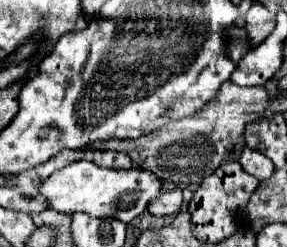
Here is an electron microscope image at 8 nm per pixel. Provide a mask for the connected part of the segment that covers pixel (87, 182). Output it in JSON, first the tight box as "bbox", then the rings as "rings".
{"bbox":[40,160,164,222],"rings":[[[78,160],[62,170],[56,170],[42,186],[40,192],[50,202],[50,208],[60,212],[88,212],[90,216],[112,216],[130,222],[140,216],[148,204],[164,192],[162,180],[146,168],[132,166],[128,170],[108,170],[88,160]]]}

